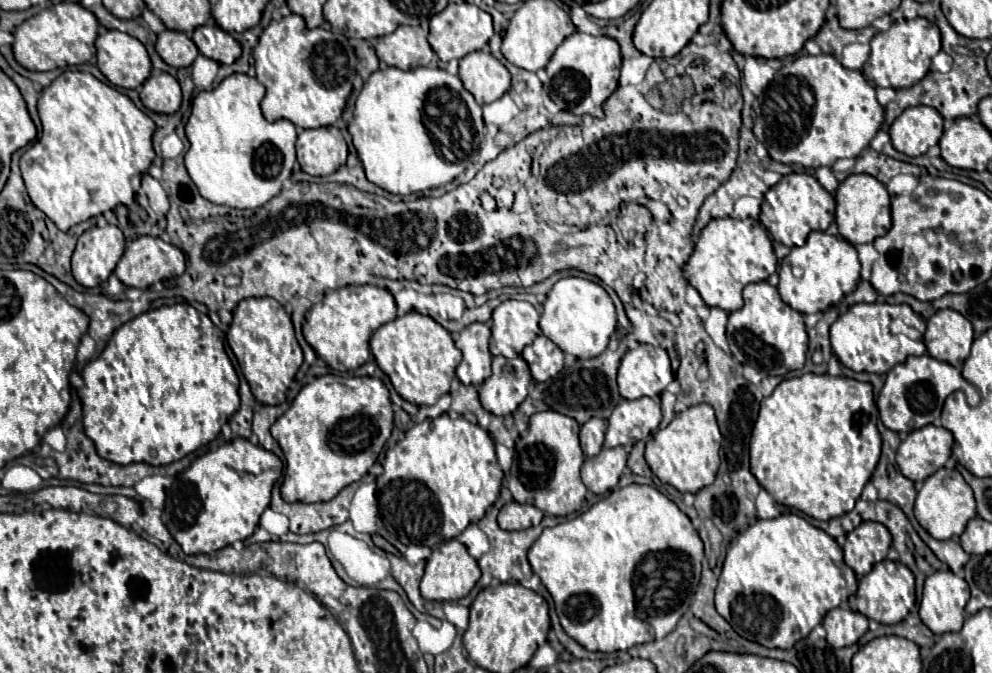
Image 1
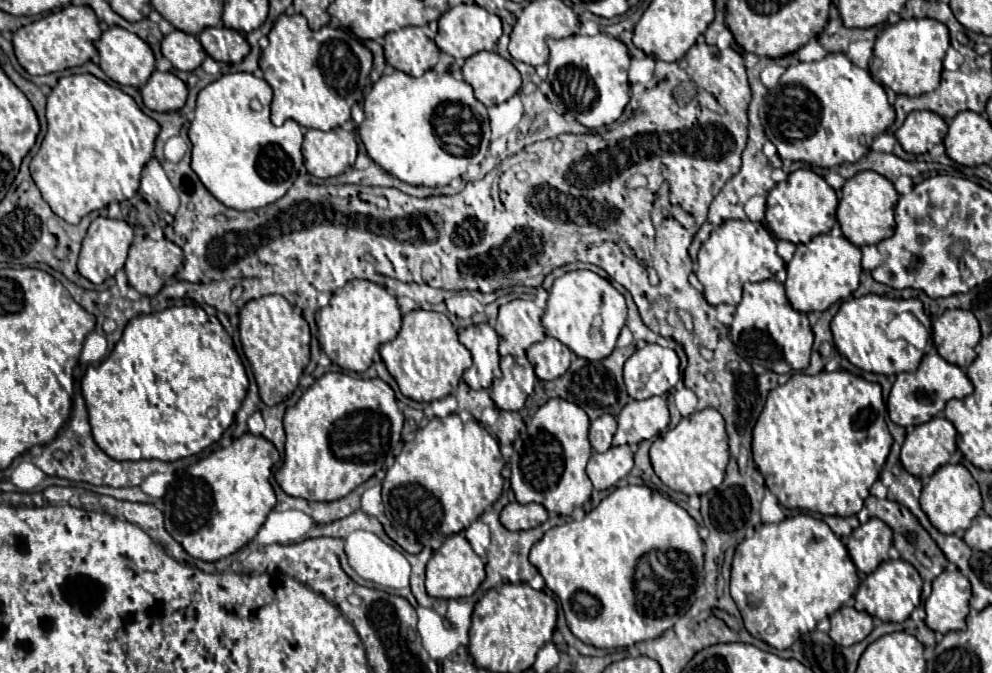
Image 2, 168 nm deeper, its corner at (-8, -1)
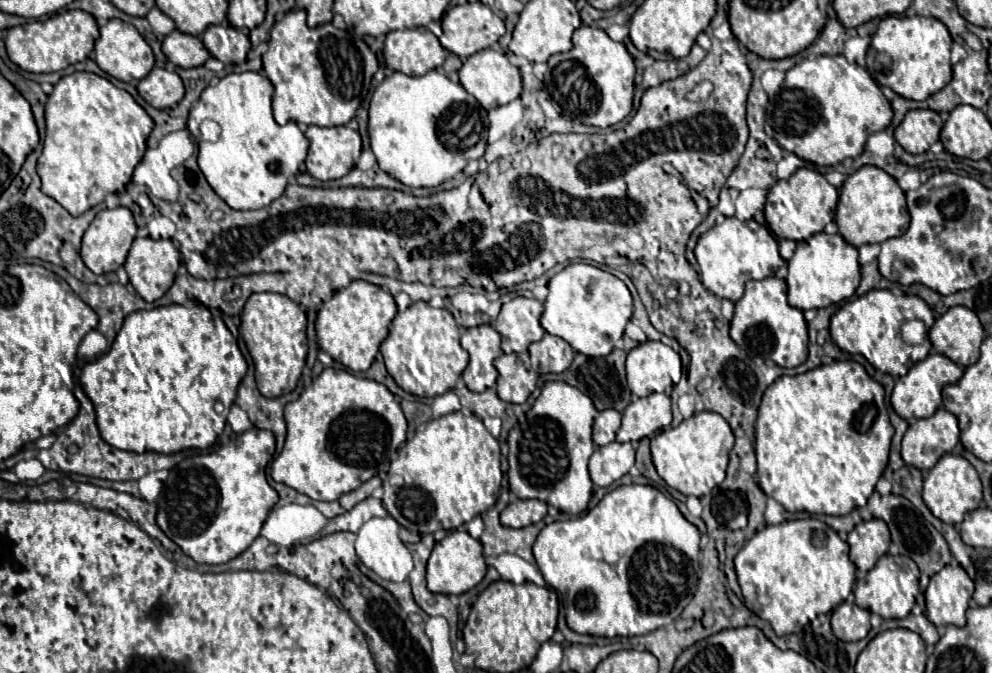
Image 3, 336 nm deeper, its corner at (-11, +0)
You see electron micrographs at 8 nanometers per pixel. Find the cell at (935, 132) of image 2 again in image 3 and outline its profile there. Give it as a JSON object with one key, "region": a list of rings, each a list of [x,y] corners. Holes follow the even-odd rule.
{"region":[[[909,110],[903,122],[895,128],[895,140],[909,154],[923,154],[933,142],[939,140],[943,120],[931,110]]]}

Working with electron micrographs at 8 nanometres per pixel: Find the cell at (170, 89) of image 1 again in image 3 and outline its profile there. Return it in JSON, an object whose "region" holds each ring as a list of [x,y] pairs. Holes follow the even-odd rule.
{"region":[[[155,66],[143,80],[139,80],[137,92],[153,108],[171,108],[183,98],[185,88],[177,72]]]}

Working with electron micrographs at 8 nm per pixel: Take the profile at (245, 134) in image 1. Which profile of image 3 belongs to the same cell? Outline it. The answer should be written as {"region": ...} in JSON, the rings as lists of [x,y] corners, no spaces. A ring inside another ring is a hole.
{"region":[[[259,72],[229,74],[229,76],[221,78],[215,86],[207,86],[203,90],[199,102],[195,104],[195,108],[189,112],[189,124],[187,126],[193,132],[207,118],[219,122],[223,128],[219,142],[215,142],[215,144],[201,142],[199,144],[199,156],[197,158],[199,158],[199,168],[205,174],[211,188],[233,210],[257,210],[257,208],[263,208],[263,206],[271,204],[273,200],[277,200],[283,194],[289,178],[299,172],[299,164],[305,162],[305,156],[307,156],[309,142],[307,142],[305,134],[297,128],[297,124],[287,122],[285,126],[279,126],[275,122],[273,112],[271,112],[271,96],[273,96],[273,84],[263,74],[259,74]]]}

